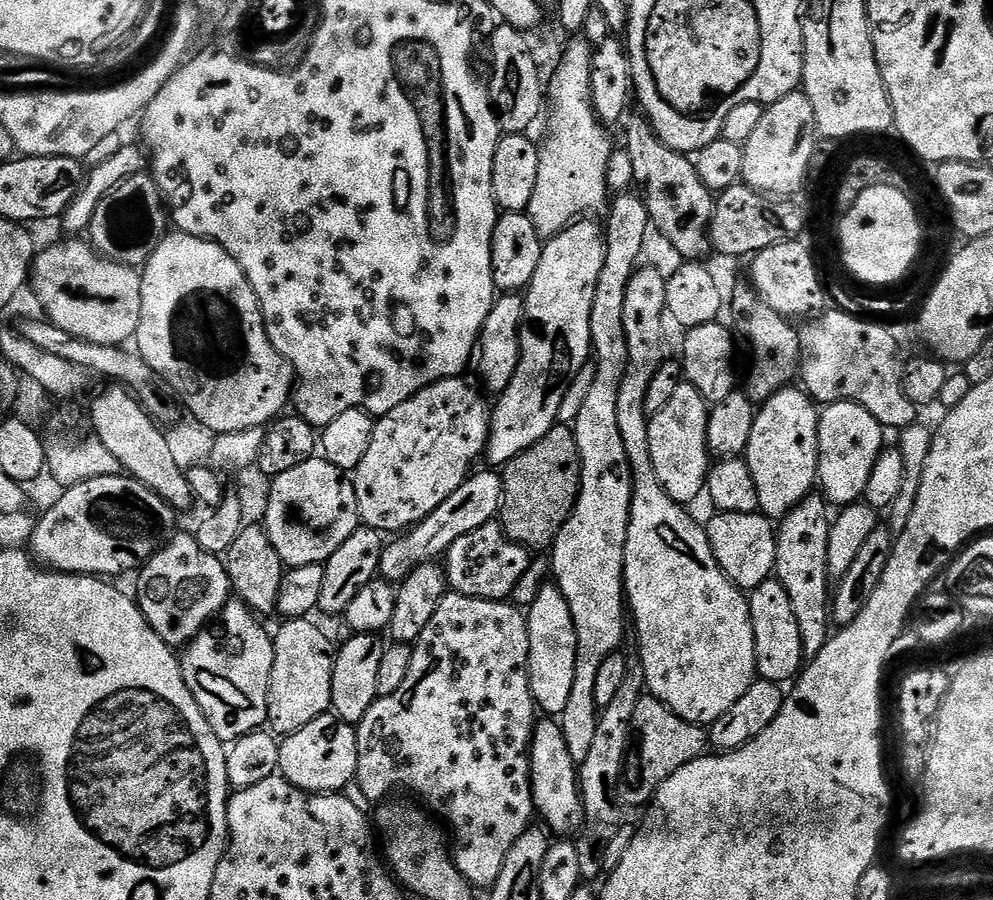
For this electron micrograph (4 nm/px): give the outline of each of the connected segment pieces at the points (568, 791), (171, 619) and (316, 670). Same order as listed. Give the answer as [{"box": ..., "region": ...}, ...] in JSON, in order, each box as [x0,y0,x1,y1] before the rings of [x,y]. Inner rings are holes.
[{"box":[531,719,584,836],"region":[[[541,719],[533,728],[531,750],[532,801],[535,811],[542,814],[545,827],[556,836],[577,833],[584,822],[584,805],[580,795],[578,765],[570,757],[569,747],[559,723]]]},{"box":[134,535,230,646],"region":[[[173,535],[172,539],[158,549],[149,558],[147,564],[139,569],[140,581],[136,584],[134,599],[139,604],[146,622],[154,631],[163,638],[166,643],[173,646],[187,646],[192,639],[203,632],[213,620],[224,611],[224,605],[230,599],[230,585],[228,583],[228,571],[224,569],[223,559],[214,553],[208,553],[196,541],[195,535]]]},{"box":[267,619,334,737],"region":[[[285,619],[284,625],[274,632],[276,657],[274,670],[270,678],[268,691],[267,727],[277,737],[293,736],[302,726],[310,726],[320,716],[325,715],[332,707],[332,666],[334,663],[334,644],[327,640],[316,623],[311,619]]]}]

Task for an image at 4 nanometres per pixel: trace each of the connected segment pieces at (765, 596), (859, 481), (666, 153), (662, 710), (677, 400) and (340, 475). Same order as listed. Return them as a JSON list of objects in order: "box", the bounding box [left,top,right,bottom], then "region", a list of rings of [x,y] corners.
[{"box":[750,578,806,682],"region":[[[769,578],[750,592],[752,625],[756,639],[756,671],[765,680],[773,682],[791,681],[800,675],[806,657],[802,650],[802,638],[798,634],[798,622],[790,606],[790,594],[781,586],[780,581]]]},{"box":[816,400,886,506],"region":[[[843,400],[820,412],[820,461],[816,467],[818,488],[829,505],[851,506],[865,495],[871,471],[886,448],[886,429],[862,406]]]},{"box":[624,115,714,262],"region":[[[629,115],[624,128],[624,148],[628,151],[628,164],[632,167],[632,176],[640,183],[639,191],[644,198],[644,205],[648,207],[648,219],[651,227],[656,228],[672,243],[672,248],[678,255],[684,256],[685,261],[696,262],[710,252],[710,237],[708,227],[712,224],[712,210],[714,207],[714,193],[705,186],[698,174],[695,163],[685,153],[676,152],[666,146],[652,129],[652,123],[647,116]]]},{"box":[622,694,710,806],"region":[[[644,694],[635,707],[632,731],[634,743],[626,760],[622,781],[622,799],[628,806],[647,805],[655,796],[660,783],[670,778],[674,770],[682,770],[682,766],[705,755],[710,748],[709,733],[701,725],[691,724],[651,694]]]},{"box":[648,382,710,506],"region":[[[681,382],[674,396],[650,416],[648,437],[650,438],[650,458],[652,468],[658,474],[666,494],[678,503],[688,506],[705,491],[710,471],[708,451],[709,401],[704,399],[693,384]]]},{"box":[262,458,362,569],"region":[[[309,458],[298,466],[286,470],[286,474],[275,477],[269,494],[269,506],[262,521],[262,527],[268,533],[274,550],[278,550],[280,559],[289,569],[324,564],[361,527],[362,521],[358,510],[358,498],[354,494],[351,479],[331,462],[323,458]]]}]

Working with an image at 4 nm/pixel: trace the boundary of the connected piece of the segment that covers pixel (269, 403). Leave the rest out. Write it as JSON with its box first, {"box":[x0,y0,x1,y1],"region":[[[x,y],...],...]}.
{"box":[134,230,294,434],"region":[[[179,230],[169,231],[164,241],[158,246],[158,250],[154,250],[154,254],[148,260],[148,263],[143,265],[140,285],[142,286],[142,314],[134,337],[135,351],[140,353],[141,358],[154,369],[156,375],[164,381],[173,393],[175,393],[174,391],[177,392],[175,395],[178,397],[179,403],[187,411],[189,408],[193,412],[191,415],[197,421],[205,424],[217,434],[249,432],[251,428],[263,429],[265,426],[271,425],[283,413],[280,411],[287,404],[289,407],[290,397],[294,392],[292,366],[288,359],[270,342],[268,331],[264,325],[264,311],[260,308],[260,299],[256,297],[256,291],[250,286],[242,266],[238,266],[238,262],[225,248],[216,244],[213,240],[204,240],[201,236],[191,236]]]}

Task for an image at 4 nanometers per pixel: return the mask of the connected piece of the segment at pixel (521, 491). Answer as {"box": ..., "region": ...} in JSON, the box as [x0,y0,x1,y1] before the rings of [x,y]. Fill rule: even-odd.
{"box":[498,422,580,550],"region":[[[564,422],[557,423],[546,438],[503,465],[502,472],[503,500],[498,520],[504,523],[504,535],[529,550],[551,549],[580,496],[580,451],[575,431]]]}

